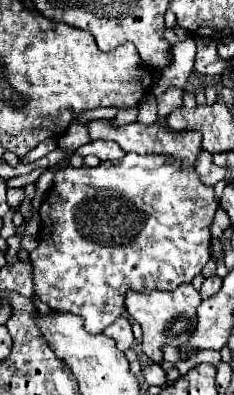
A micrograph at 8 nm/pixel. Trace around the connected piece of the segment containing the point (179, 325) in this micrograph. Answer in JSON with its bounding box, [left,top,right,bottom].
[126,284,202,364]

